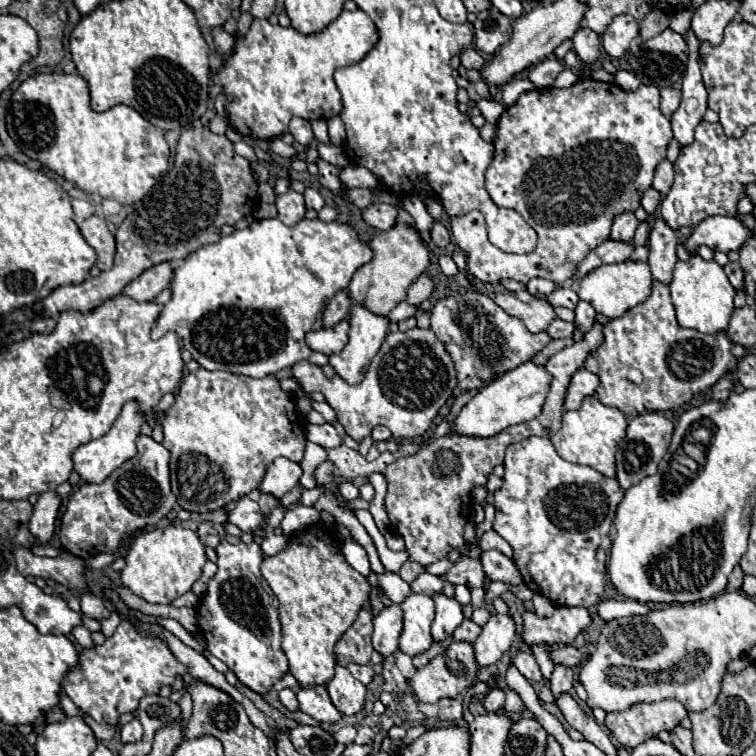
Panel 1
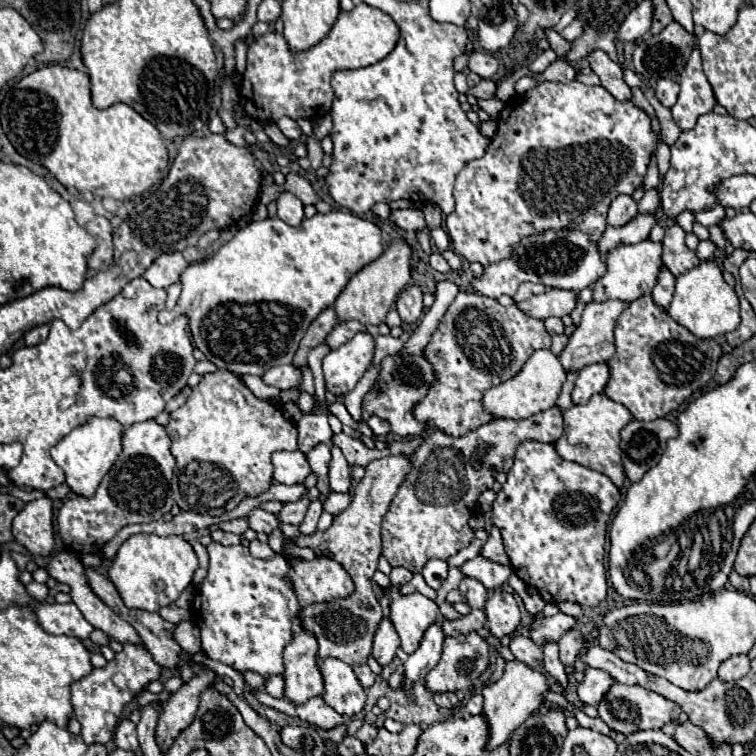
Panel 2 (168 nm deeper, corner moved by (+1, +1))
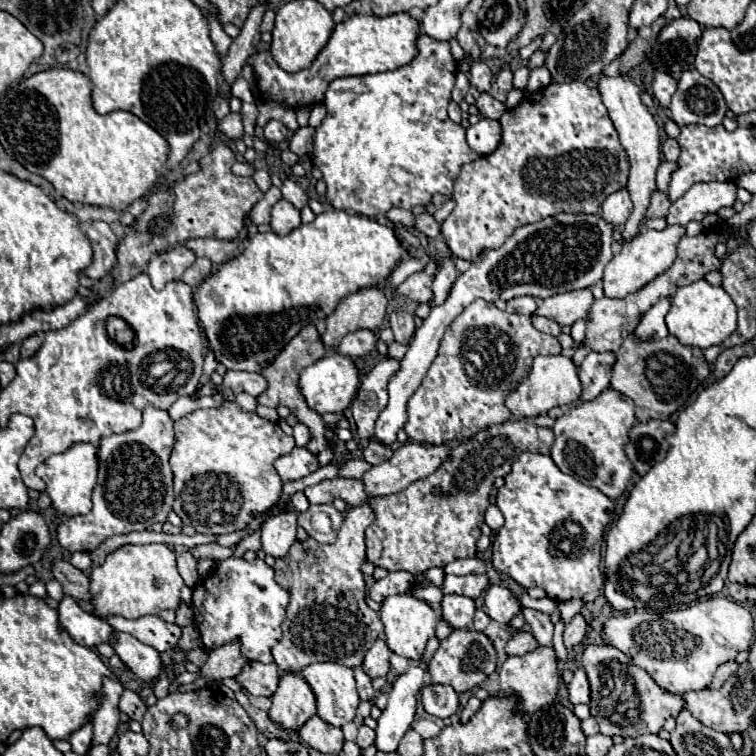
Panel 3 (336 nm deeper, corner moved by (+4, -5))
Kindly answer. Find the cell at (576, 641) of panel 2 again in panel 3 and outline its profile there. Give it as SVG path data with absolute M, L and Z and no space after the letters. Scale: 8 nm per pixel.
M576 615L572 619L572 623L568 623L566 629L564 629L564 645L568 649L572 649L574 645L580 645L582 643L584 635L586 635L586 621L584 621L582 615Z

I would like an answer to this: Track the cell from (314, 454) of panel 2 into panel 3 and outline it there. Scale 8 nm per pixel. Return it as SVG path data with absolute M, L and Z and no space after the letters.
M310 323L308 327L304 327L304 331L300 331L300 335L296 335L296 339L292 339L292 343L288 343L288 347L284 347L284 351L280 351L280 355L276 357L276 363L272 363L272 367L264 367L262 375L268 379L268 391L264 391L264 395L258 395L258 403L260 405L266 405L266 407L278 407L278 405L286 405L296 417L300 423L308 425L310 431L312 431L312 443L308 443L308 451L312 451L314 455L318 455L320 451L326 451L326 441L324 441L324 425L322 425L322 417L312 411L308 405L306 405L306 399L300 391L300 385L298 385L298 379L300 379L300 373L304 367L316 363L318 359L322 359L326 353L322 341L320 341L320 335L316 331L316 325Z

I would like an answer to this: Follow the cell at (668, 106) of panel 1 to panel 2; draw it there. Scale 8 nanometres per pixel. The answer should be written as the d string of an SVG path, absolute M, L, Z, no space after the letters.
M659 79L655 83L655 95L665 107L673 107L679 95L679 85L673 79Z

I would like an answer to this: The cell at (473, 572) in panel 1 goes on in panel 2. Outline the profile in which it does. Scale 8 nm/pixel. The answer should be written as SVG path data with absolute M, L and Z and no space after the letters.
M465 577L459 583L459 591L471 609L483 609L485 601L487 601L487 589L479 581Z

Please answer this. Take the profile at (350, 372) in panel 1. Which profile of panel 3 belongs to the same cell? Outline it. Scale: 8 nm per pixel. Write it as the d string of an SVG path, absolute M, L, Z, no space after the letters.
M330 353L300 373L302 395L306 397L306 403L320 415L328 413L328 411L342 413L344 409L348 409L358 391L358 385L360 385L360 371L358 371L356 363L340 353Z

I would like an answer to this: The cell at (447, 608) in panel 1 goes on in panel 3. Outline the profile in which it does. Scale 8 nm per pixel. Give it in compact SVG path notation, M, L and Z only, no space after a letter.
M414 665L406 673L398 675L392 683L392 691L388 693L388 707L382 711L376 727L378 751L396 751L400 739L410 729L416 715L424 673L426 671L422 665Z

